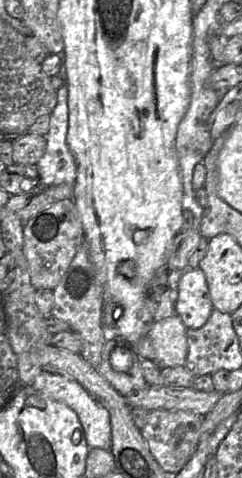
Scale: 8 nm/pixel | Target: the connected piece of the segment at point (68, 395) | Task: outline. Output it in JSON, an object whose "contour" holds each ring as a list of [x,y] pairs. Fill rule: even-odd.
{"contour":[[[43,371],[32,386],[76,412],[89,448],[110,449],[110,414],[80,383],[70,376]]]}

